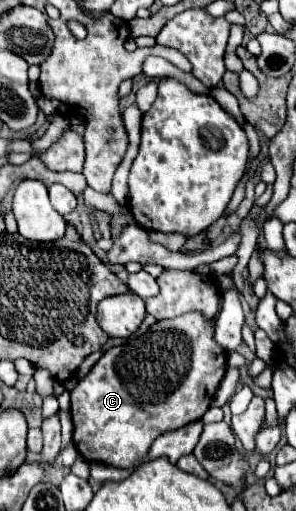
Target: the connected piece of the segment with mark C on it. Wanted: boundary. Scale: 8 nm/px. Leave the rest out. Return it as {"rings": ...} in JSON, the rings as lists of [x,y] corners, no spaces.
{"rings":[[[185,313],[185,315],[179,315],[179,317],[173,317],[173,319],[161,319],[161,321],[155,321],[147,331],[145,335],[141,337],[135,337],[135,339],[129,339],[125,345],[119,345],[119,347],[111,347],[109,351],[103,353],[103,357],[95,363],[95,367],[89,371],[89,375],[85,375],[71,391],[71,417],[73,417],[73,443],[77,447],[77,451],[87,459],[87,461],[99,461],[99,463],[105,463],[105,465],[115,465],[115,467],[123,467],[123,469],[131,469],[135,467],[141,459],[147,457],[149,449],[151,449],[151,443],[165,431],[169,429],[177,429],[177,427],[183,427],[187,423],[193,423],[193,421],[199,421],[205,411],[211,407],[213,403],[213,397],[219,389],[219,383],[221,379],[225,377],[227,373],[227,351],[215,341],[215,319],[205,319],[205,315],[201,313]]]}

